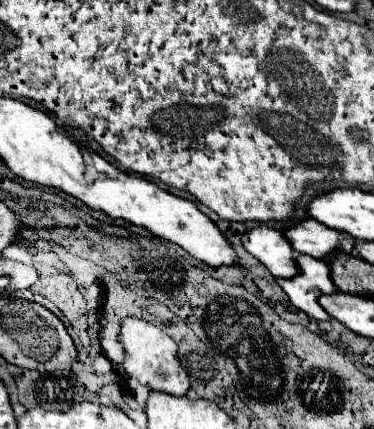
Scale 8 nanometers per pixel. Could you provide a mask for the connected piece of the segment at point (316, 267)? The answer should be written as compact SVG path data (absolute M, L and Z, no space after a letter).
M297 254L297 268L301 268L297 276L289 280L277 280L277 284L285 290L295 308L315 320L327 320L329 314L317 302L317 296L335 292L327 262L313 260L313 256Z

